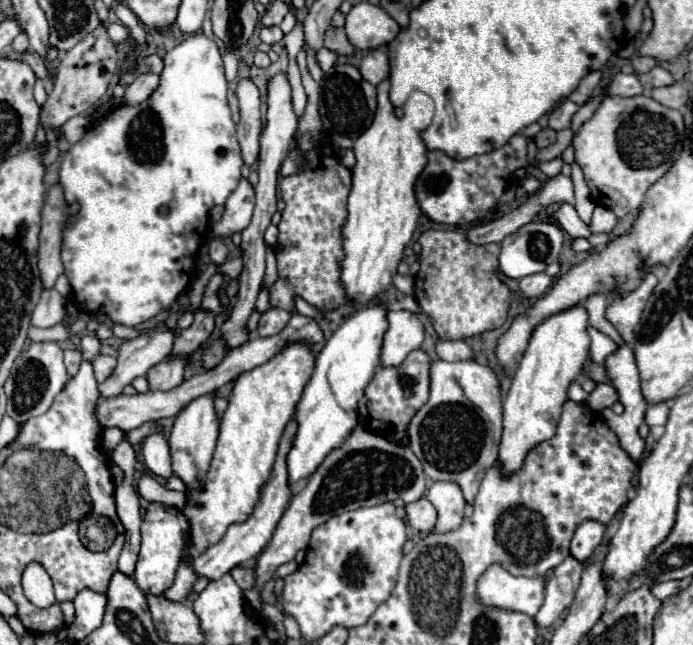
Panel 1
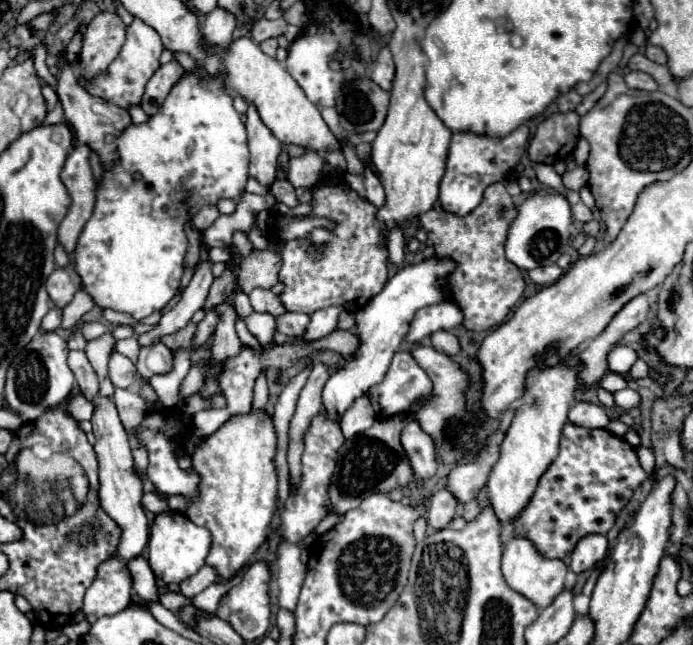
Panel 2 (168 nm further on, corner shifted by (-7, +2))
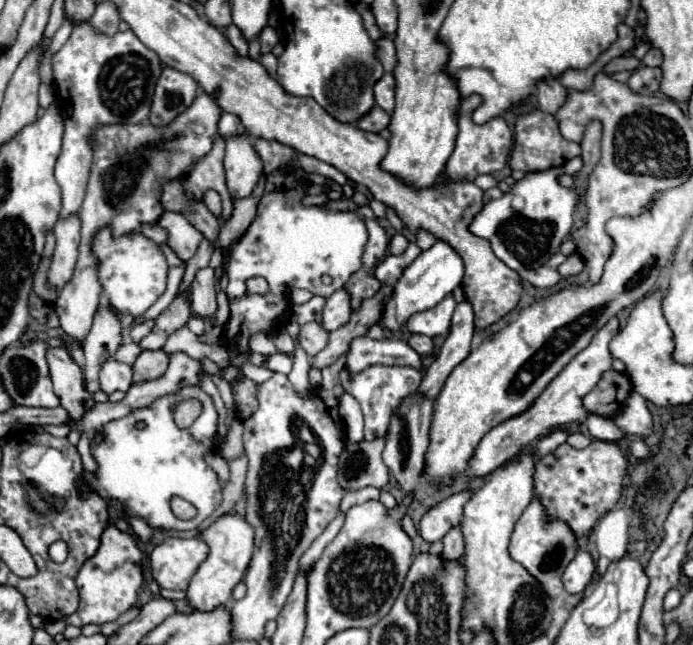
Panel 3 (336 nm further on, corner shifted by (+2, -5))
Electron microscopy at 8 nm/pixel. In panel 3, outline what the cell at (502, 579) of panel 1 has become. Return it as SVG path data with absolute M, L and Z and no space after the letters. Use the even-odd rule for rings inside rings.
M533 496L529 506L525 508L523 516L515 524L511 544L509 544L511 558L517 560L519 564L523 564L527 568L527 572L533 574L543 584L545 592L551 598L557 598L563 592L563 582L561 582L563 570L571 562L571 558L575 558L577 550L579 550L577 536L567 526L567 522L557 520L557 518L549 518L545 506L539 502L537 496Z

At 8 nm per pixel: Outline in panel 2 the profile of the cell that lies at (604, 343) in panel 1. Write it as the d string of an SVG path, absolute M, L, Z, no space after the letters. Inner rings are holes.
M618 345L614 347L610 353L608 353L608 367L612 373L628 373L630 367L634 365L634 361L638 359L636 351L630 349L630 347L624 347L624 345Z

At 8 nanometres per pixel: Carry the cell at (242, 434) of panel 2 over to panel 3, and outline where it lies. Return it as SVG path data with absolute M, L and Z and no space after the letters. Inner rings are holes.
M221 516L215 524L203 530L201 536L209 546L209 556L191 578L185 600L193 610L211 612L233 600L233 588L243 580L253 554L253 528L243 516Z

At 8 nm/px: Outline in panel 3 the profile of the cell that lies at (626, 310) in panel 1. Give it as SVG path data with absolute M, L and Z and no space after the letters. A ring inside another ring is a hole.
M611 318L611 320L593 336L591 344L589 344L585 350L581 350L581 352L553 378L553 382L545 388L545 392L535 400L535 404L533 404L527 412L523 412L523 414L519 414L519 416L515 416L515 418L511 418L511 420L499 424L497 428L493 428L493 430L481 440L481 444L477 446L477 450L475 450L475 454L473 454L473 458L471 458L467 470L469 470L471 474L475 474L475 476L485 476L485 474L493 472L495 468L499 468L505 460L509 460L509 458L513 458L515 454L519 454L521 448L531 446L537 438L541 438L543 434L551 432L551 428L563 428L563 426L567 426L567 424L571 424L571 422L579 422L579 420L585 422L585 420L587 420L587 412L585 412L581 400L583 400L583 396L585 396L587 392L591 392L591 390L597 386L601 374L611 368L613 358L611 358L611 354L609 354L609 342L611 342L611 338L613 338L617 332L619 332L619 320L617 320L617 318Z

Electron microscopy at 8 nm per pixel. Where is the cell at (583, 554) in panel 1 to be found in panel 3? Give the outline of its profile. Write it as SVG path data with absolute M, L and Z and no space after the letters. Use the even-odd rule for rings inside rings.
M579 550L577 556L571 560L571 564L565 568L565 574L563 574L565 590L569 594L583 592L585 586L591 582L593 572L595 572L595 562L593 562L591 554L585 550Z

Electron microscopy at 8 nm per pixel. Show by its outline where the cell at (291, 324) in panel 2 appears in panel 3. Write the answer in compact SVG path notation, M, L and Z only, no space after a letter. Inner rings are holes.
M309 322L305 326L301 326L299 332L299 342L303 346L303 350L313 358L315 354L319 354L325 346L327 346L327 338L329 332L323 330L323 326L319 322Z

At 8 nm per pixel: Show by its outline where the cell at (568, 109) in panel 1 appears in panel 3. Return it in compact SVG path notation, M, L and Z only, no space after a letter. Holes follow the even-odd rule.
M545 78L537 82L537 102L543 112L555 114L567 98L567 90L559 84L557 78Z

